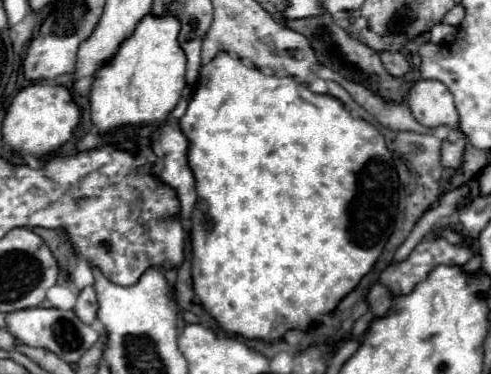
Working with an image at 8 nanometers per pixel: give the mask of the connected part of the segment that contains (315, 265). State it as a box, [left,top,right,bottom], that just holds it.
[180,53,398,341]

